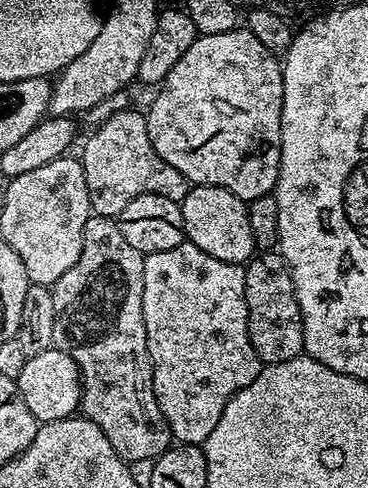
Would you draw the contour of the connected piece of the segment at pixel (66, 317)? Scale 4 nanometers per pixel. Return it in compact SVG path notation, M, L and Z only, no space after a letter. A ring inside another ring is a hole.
M91 214L84 226L84 242L80 258L68 274L52 286L56 306L54 347L68 354L76 362L82 376L81 415L96 422L104 430L104 438L112 442L116 454L127 462L136 459L157 460L171 447L170 427L156 402L154 393L154 366L150 359L146 327L144 326L144 262L143 253L137 252L120 234L117 219Z

